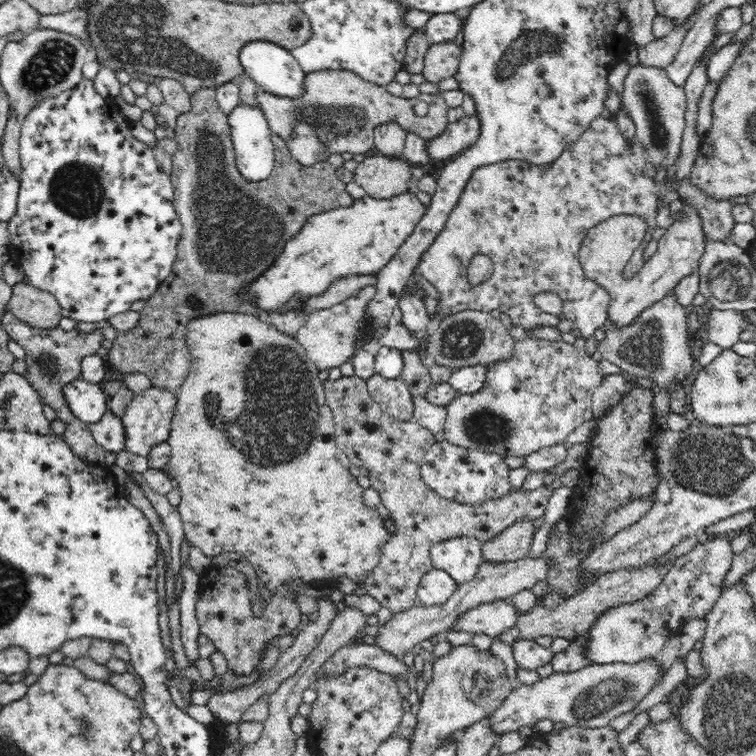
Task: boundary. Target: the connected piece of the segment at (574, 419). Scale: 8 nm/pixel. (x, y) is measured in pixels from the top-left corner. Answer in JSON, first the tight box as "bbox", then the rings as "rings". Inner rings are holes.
{"bbox":[444,338,604,458],"rings":[[[526,338],[514,344],[516,352],[504,362],[488,366],[486,386],[474,394],[458,394],[452,404],[446,406],[448,420],[444,428],[444,438],[450,444],[470,450],[502,454],[502,458],[526,458],[532,452],[564,444],[570,432],[584,424],[584,412],[594,406],[594,392],[600,388],[604,374],[600,372],[600,362],[592,360],[586,352],[578,352],[570,342],[550,342]]]}

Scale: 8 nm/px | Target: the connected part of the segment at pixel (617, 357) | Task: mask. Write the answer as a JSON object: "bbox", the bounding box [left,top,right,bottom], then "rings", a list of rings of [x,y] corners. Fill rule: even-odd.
{"bbox":[598,290,692,394],"rings":[[[674,290],[668,292],[660,302],[656,302],[652,308],[646,308],[636,324],[628,326],[628,328],[614,328],[608,330],[604,340],[598,346],[598,352],[602,354],[604,360],[614,362],[616,366],[620,366],[622,374],[632,376],[632,378],[640,378],[644,384],[648,382],[656,382],[660,390],[672,394],[670,386],[674,382],[682,382],[686,380],[686,376],[692,372],[692,340],[688,334],[688,314],[686,308],[682,304],[678,304]]]}

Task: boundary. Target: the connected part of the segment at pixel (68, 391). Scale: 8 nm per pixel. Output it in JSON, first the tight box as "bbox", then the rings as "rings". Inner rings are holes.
{"bbox":[64,376,110,424],"rings":[[[82,376],[64,386],[64,396],[72,414],[86,424],[96,424],[104,414],[110,412],[108,396],[100,384],[92,384]]]}

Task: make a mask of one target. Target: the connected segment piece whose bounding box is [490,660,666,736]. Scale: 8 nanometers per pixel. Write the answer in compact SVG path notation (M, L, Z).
M646 660L640 664L608 664L588 666L570 674L552 674L532 686L518 684L516 690L500 704L490 716L490 730L494 736L520 732L522 728L534 728L542 720L562 722L568 728L604 728L614 718L634 710L656 686L662 684L664 672L658 660Z

